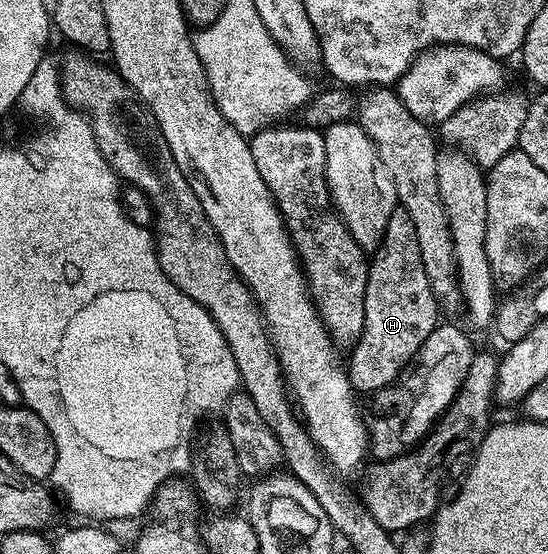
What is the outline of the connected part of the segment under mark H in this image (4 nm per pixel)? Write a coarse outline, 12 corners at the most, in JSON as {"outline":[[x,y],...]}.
{"outline":[[392,210],[366,274],[355,393],[388,386],[440,323],[416,226]]}

